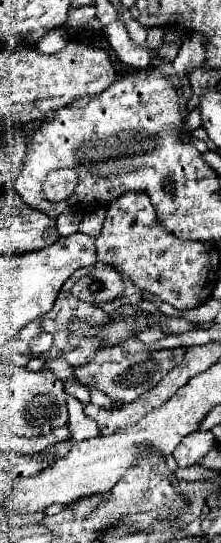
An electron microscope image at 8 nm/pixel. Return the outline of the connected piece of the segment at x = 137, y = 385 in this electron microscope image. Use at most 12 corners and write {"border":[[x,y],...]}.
{"border":[[139,338],[101,348],[73,376],[129,404],[179,366],[185,348]]}

